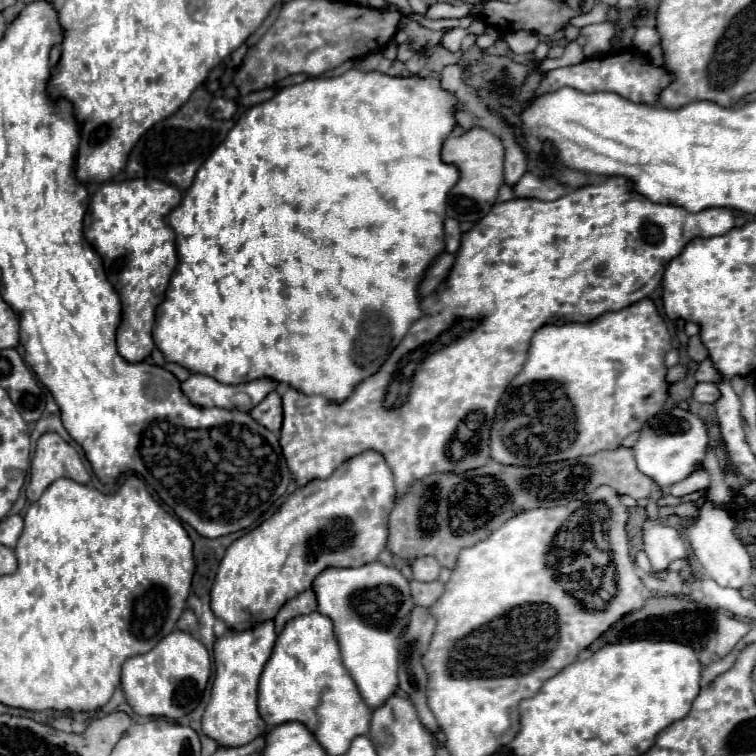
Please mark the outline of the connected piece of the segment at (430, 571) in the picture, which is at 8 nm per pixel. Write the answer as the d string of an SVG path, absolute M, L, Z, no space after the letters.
M421 556L411 564L413 570L413 578L419 582L433 582L439 578L441 566L433 556Z

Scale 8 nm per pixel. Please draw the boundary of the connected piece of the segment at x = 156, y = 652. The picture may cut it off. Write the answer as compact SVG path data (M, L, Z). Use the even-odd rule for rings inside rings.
M173 630L145 654L125 660L121 686L131 708L141 716L161 716L179 720L187 716L201 700L201 694L211 676L211 660L207 648L191 634Z

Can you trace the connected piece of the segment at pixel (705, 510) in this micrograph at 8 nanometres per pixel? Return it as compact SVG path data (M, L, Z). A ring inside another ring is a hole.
M705 502L705 506L699 510L697 514L697 522L693 526L685 524L685 538L691 544L695 558L699 560L699 564L703 566L705 574L715 580L719 586L723 588L741 588L747 584L747 580L753 574L753 562L751 556L747 552L747 548L735 538L733 534L735 528L735 520L719 510L713 502Z

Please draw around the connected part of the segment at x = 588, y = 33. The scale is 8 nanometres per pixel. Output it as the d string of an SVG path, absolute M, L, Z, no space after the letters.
M611 22L591 24L581 28L581 34L587 38L587 44L583 46L585 58L601 58L611 48L611 38L615 36L615 26Z

